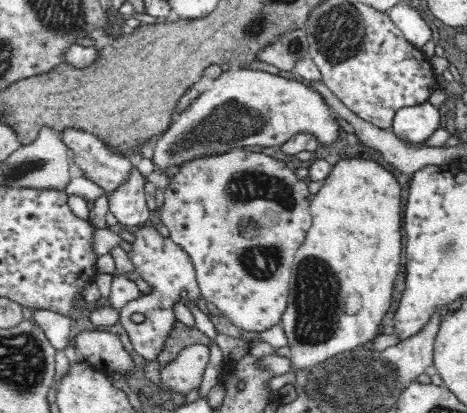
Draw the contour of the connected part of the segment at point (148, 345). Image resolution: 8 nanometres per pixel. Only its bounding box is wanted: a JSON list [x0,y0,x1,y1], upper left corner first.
[120,227,200,360]

